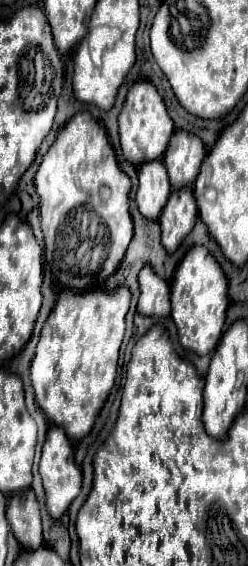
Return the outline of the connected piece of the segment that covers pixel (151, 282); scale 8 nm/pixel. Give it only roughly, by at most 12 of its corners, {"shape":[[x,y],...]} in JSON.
{"shape":[[149,266],[139,272],[141,316],[171,316],[171,288]]}

